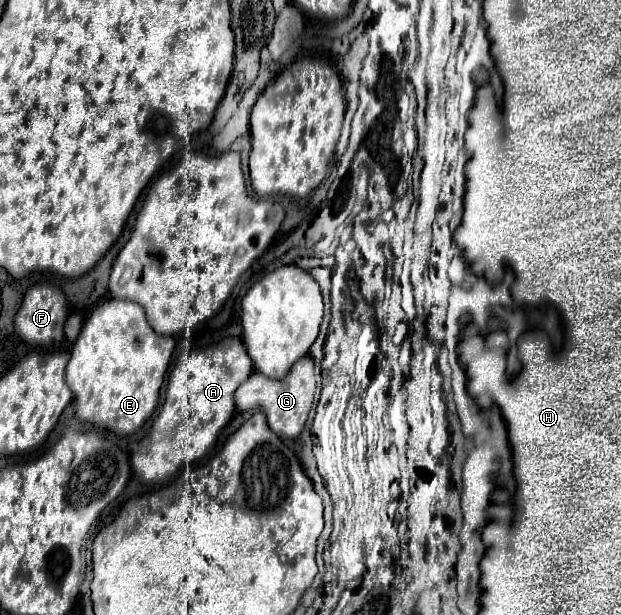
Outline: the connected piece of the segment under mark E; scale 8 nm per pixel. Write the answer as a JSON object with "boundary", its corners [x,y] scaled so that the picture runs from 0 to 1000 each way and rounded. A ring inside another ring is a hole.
{"boundary":[[[174,488],[148,504],[106,598],[129,686],[171,696],[190,709],[216,706],[251,667],[258,628],[280,569],[277,546],[254,546],[235,524],[232,501],[213,488]]]}

